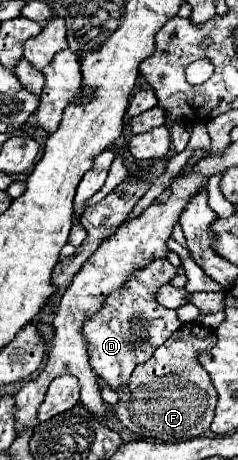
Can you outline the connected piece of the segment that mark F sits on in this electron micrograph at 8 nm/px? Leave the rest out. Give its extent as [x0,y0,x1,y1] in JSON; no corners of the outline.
[112,321,218,443]

